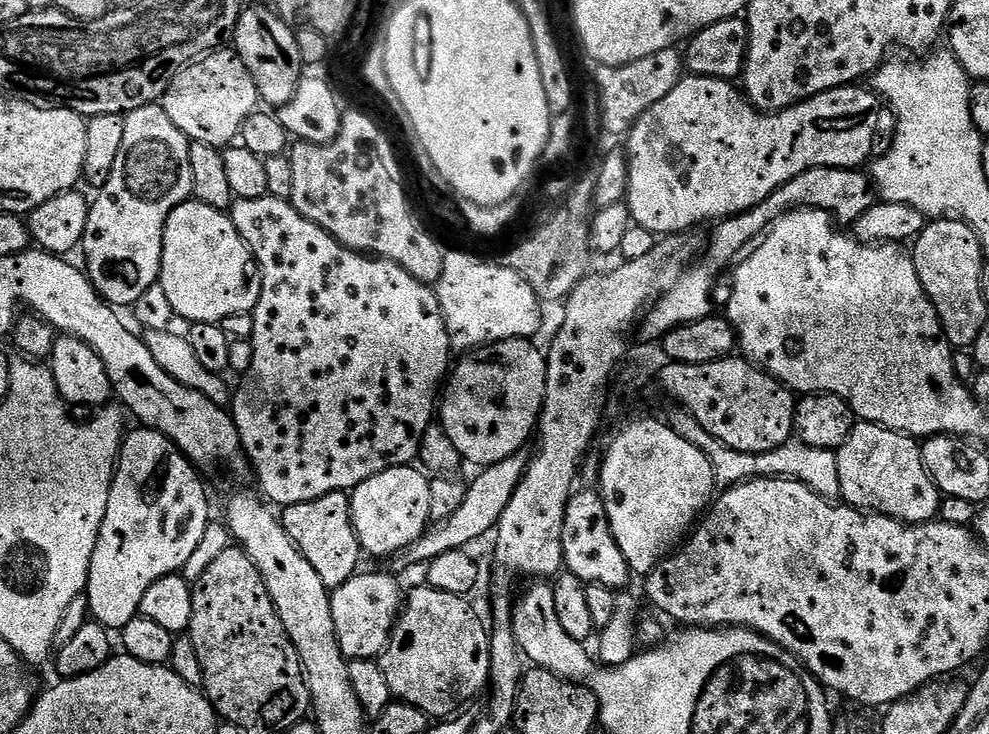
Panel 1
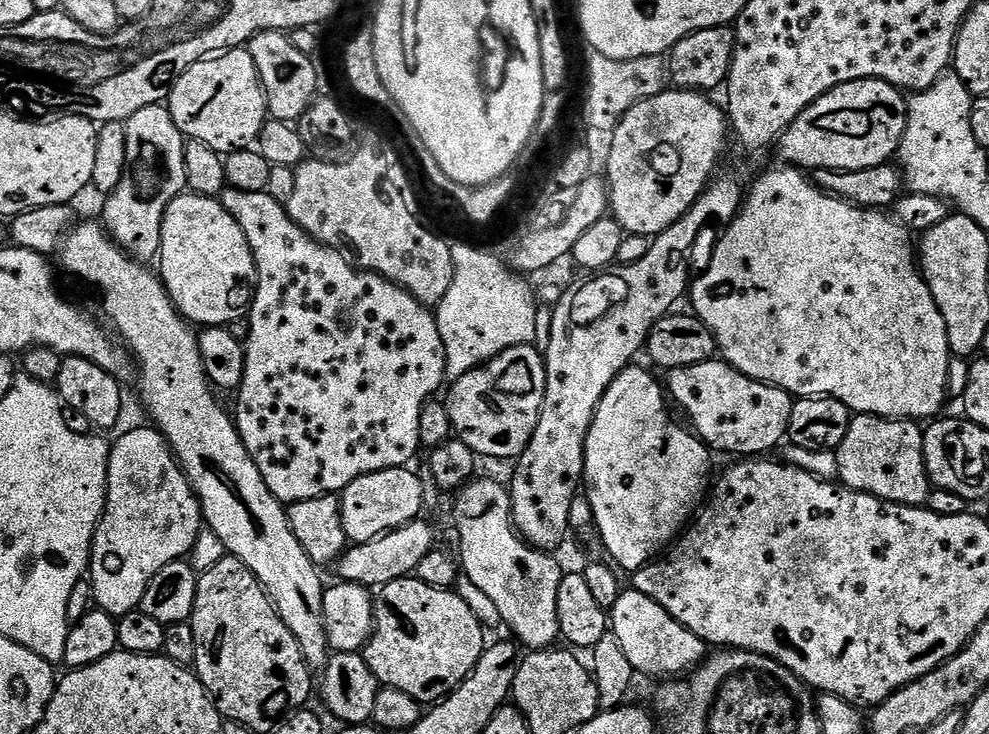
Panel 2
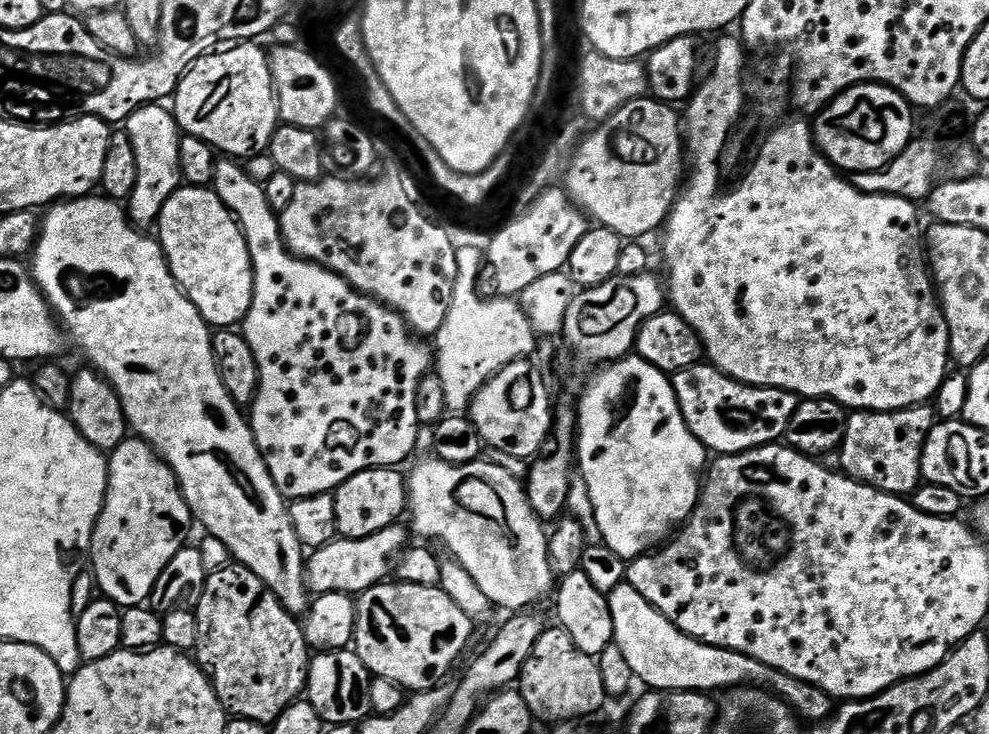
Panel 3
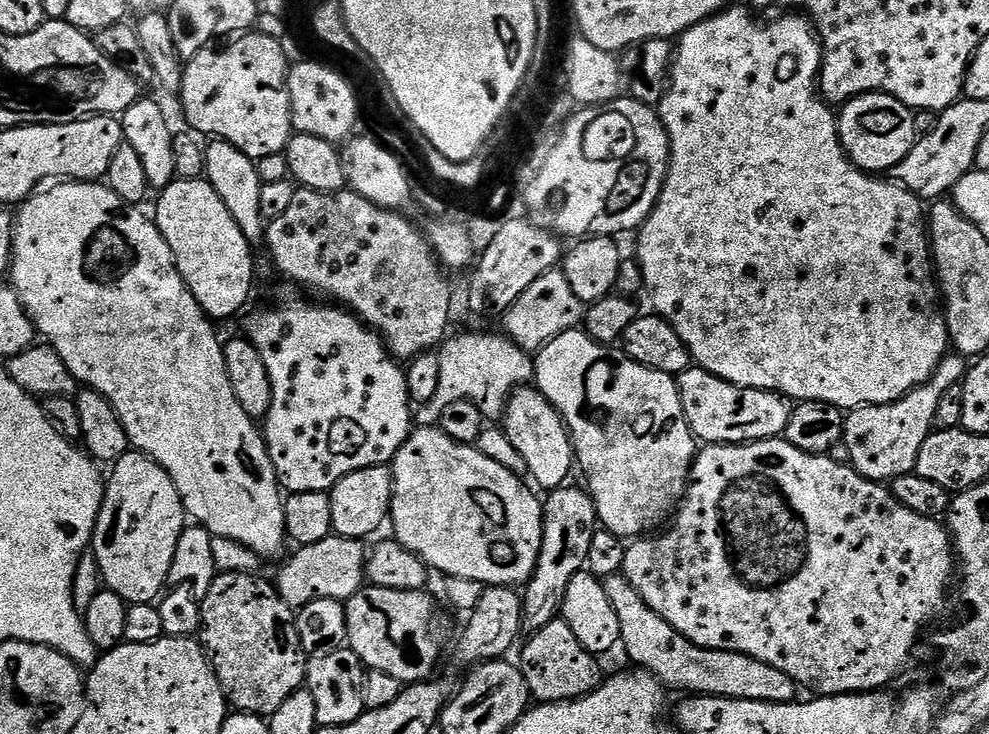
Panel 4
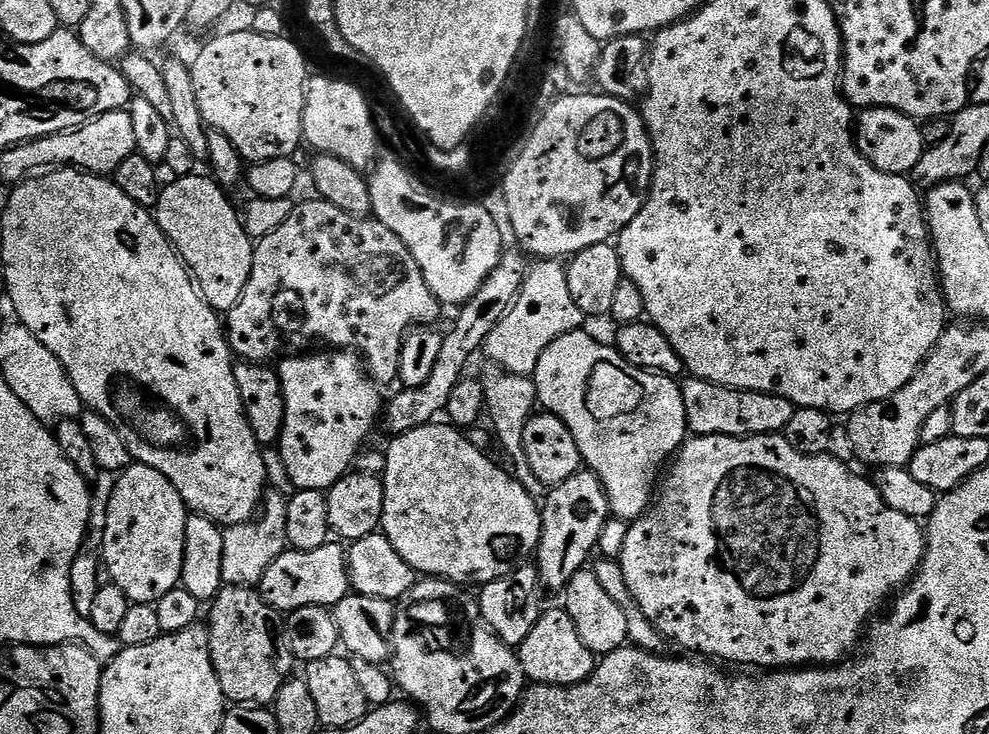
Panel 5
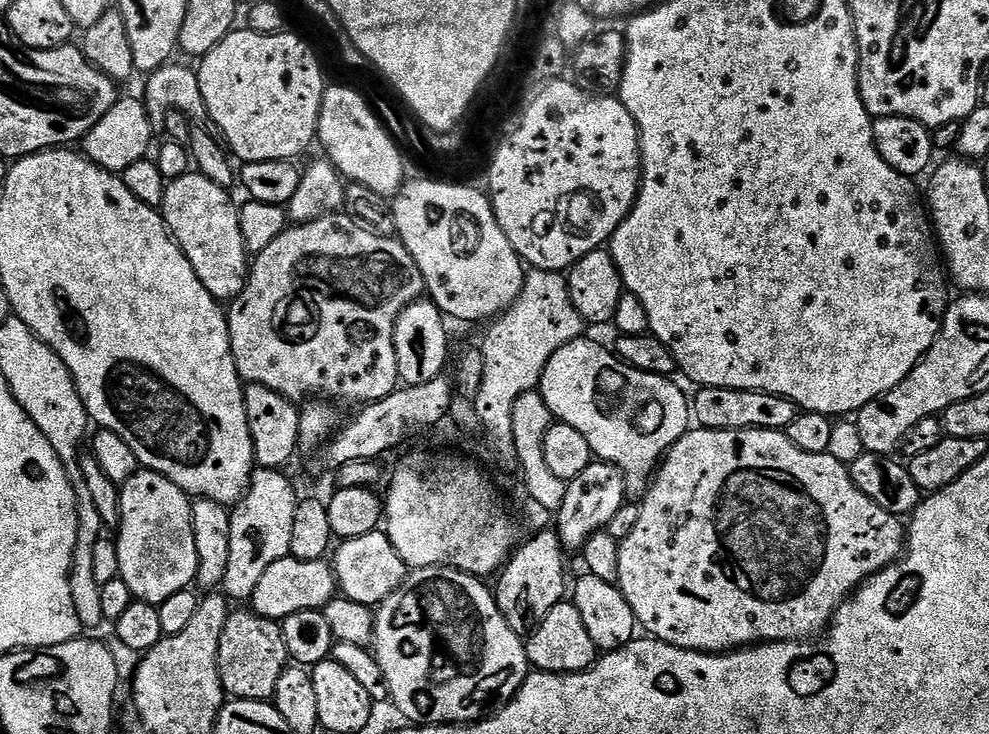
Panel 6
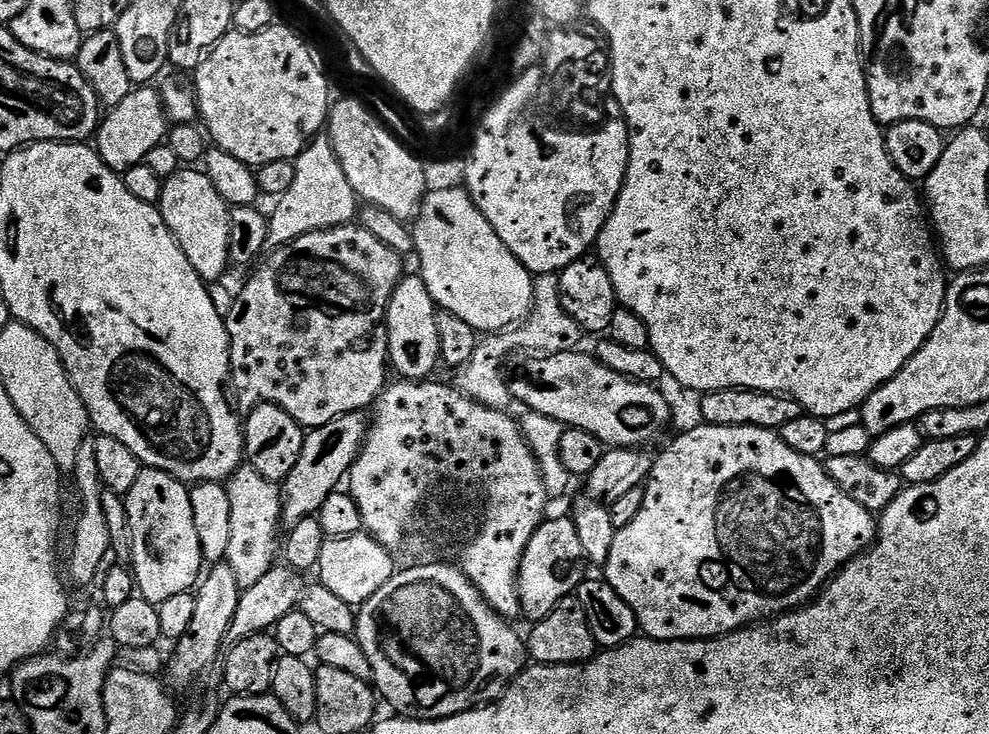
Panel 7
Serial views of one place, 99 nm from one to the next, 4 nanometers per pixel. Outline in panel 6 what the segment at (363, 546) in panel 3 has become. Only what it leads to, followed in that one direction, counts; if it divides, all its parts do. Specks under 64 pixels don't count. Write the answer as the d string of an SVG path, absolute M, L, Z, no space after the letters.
M290 555L274 562L274 566L270 566L266 574L262 574L262 582L258 582L258 590L254 590L250 608L268 620L283 622L295 612L322 610L334 599L337 592L336 574L327 559L295 560Z

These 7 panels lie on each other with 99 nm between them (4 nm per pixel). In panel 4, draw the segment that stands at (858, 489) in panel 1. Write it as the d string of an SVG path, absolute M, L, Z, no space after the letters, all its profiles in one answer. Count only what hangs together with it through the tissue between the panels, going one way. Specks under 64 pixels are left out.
M948 354L925 384L913 392L907 392L901 400L895 400L893 404L869 404L863 408L851 409L844 421L842 442L850 452L850 464L856 473L868 480L891 482L899 476L916 471L918 450L922 450L922 442L926 442L934 430L932 423L938 402L950 389L957 387L965 375L965 357Z

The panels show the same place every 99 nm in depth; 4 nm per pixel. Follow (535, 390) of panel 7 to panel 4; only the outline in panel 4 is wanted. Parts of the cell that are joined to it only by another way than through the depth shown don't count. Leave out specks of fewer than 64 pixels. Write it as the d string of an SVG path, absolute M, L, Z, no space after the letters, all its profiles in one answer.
M579 327L558 334L558 338L535 353L534 384L568 427L574 456L579 471L581 468L588 479L586 491L596 504L599 523L615 536L640 538L651 533L648 532L651 528L659 529L660 520L667 521L680 507L688 490L698 441L686 422L680 392L673 377L642 366L619 351L608 352L612 351Z

